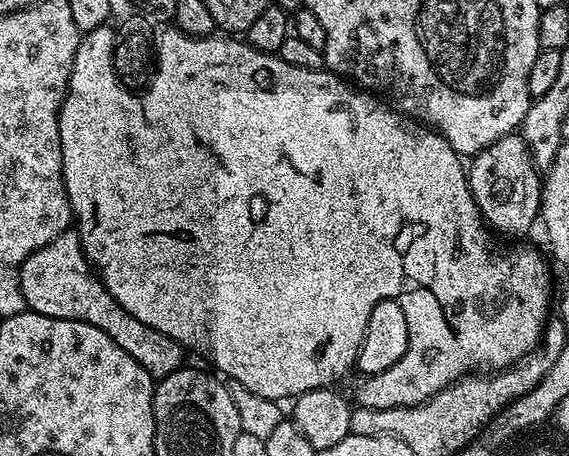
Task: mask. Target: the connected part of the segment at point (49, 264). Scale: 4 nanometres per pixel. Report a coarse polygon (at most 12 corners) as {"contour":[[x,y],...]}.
{"contour":[[65,230],[18,273],[31,313],[106,332],[153,379],[185,365],[179,342],[134,320]]}

